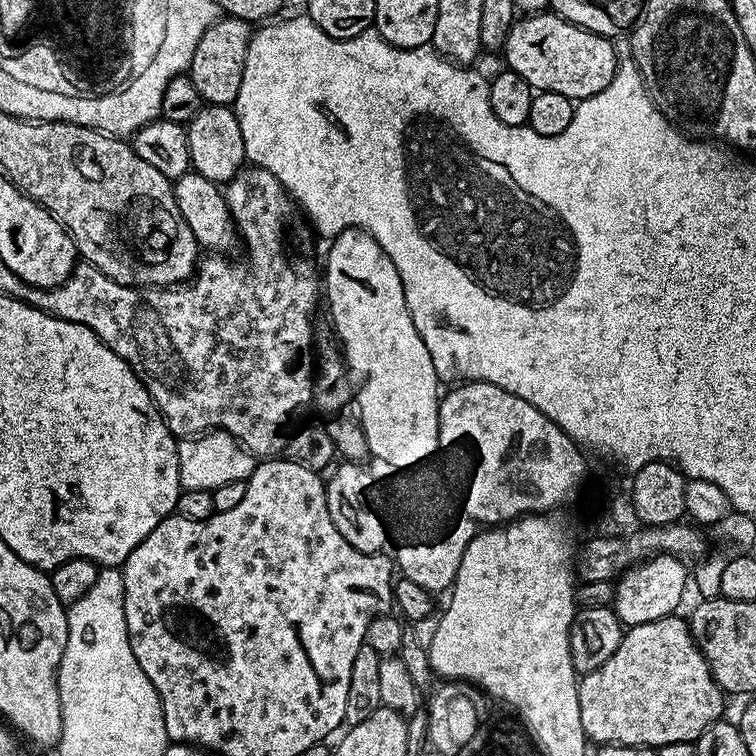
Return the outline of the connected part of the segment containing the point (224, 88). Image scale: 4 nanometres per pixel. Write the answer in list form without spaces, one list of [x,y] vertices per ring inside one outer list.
[[[225,15],[218,18],[198,38],[198,46],[188,61],[187,75],[191,77],[201,101],[210,104],[235,105],[236,95],[242,86],[242,74],[246,66],[246,50],[252,40],[254,28],[247,20]]]

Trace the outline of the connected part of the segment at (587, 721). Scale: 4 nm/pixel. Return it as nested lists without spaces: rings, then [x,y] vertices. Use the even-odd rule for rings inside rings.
[[[680,614],[631,625],[621,638],[618,650],[598,669],[584,674],[578,684],[582,730],[596,746],[639,744],[657,749],[670,742],[694,742],[711,724],[725,715],[724,700],[725,693],[714,682],[710,666],[692,637],[689,621],[685,617],[683,620]]]

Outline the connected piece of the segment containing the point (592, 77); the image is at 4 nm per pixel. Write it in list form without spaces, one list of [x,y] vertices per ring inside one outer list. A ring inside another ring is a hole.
[[[551,10],[525,15],[512,25],[502,49],[502,56],[508,59],[507,67],[517,72],[533,90],[566,94],[573,102],[579,102],[598,94],[598,90],[606,90],[610,86],[610,78],[614,78],[618,57],[613,41],[607,36],[600,36],[577,24],[563,20]]]

